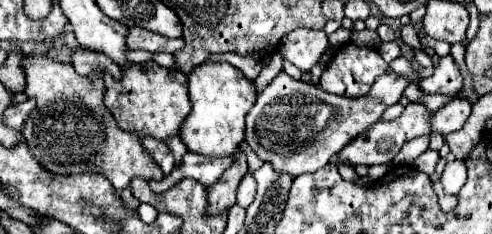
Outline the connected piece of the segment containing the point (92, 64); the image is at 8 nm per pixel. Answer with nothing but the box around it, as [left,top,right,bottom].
[72,46,120,80]

